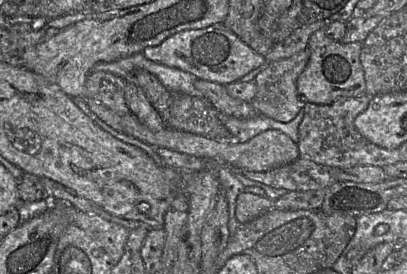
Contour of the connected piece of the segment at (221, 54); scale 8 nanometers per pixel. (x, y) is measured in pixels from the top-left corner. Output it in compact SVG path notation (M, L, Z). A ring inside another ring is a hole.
M223 23L202 29L190 29L167 37L157 46L143 50L144 56L154 62L187 71L197 78L227 85L266 64L265 56L256 53Z

